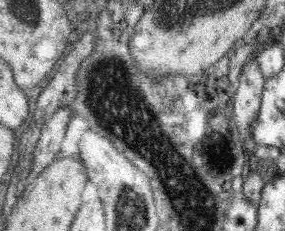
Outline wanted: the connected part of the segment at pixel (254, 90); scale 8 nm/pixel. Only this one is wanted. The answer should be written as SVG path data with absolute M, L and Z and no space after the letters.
M256 56L246 60L246 64L242 68L244 70L241 70L240 86L238 86L236 104L234 104L234 120L241 132L243 149L245 152L250 152L254 142L251 140L252 134L248 134L248 126L252 124L252 120L256 119L256 114L260 110L265 78Z

